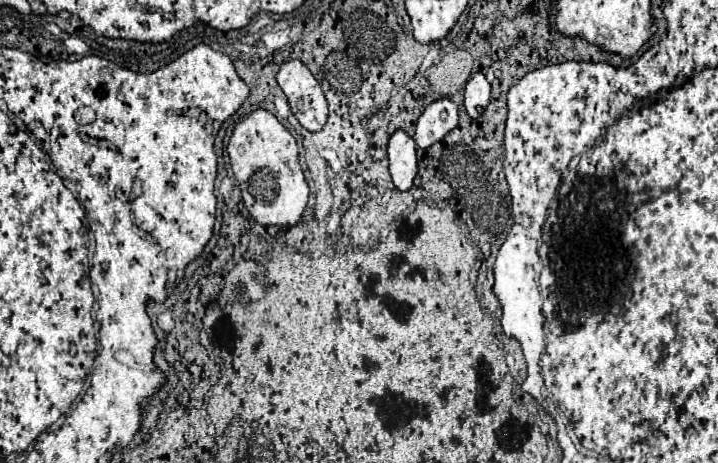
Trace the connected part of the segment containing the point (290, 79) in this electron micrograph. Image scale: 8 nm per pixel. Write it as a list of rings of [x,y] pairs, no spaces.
[[[289,60],[281,66],[277,82],[299,124],[309,132],[323,130],[327,124],[327,100],[309,68],[301,60]]]

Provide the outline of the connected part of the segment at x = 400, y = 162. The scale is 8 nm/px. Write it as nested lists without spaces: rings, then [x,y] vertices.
[[[397,130],[389,140],[389,172],[397,190],[409,190],[417,176],[417,146],[409,134]]]

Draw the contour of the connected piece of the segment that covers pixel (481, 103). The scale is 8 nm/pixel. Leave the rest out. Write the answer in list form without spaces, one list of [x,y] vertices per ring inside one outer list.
[[[481,72],[473,74],[465,86],[465,110],[467,110],[467,114],[471,118],[479,118],[489,104],[489,96],[491,96],[491,84],[487,82],[487,78]]]

